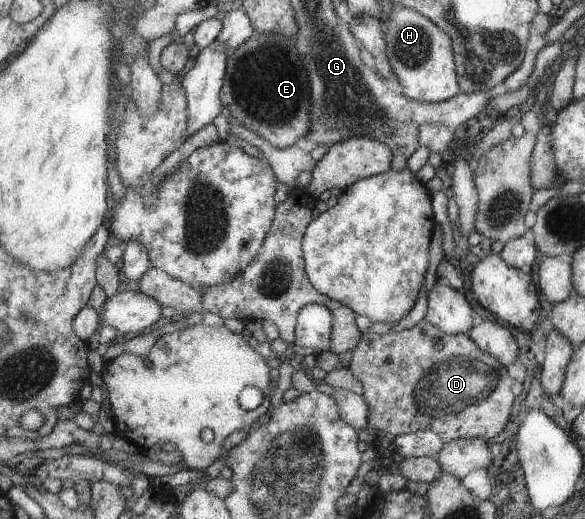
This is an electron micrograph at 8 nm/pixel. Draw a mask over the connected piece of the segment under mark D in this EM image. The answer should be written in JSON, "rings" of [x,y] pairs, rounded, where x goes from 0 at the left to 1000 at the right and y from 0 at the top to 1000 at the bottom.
{"rings":[[[725,611],[701,634],[687,636],[685,640],[663,640],[658,644],[622,642],[600,688],[598,711],[610,723],[610,728],[622,744],[619,761],[632,782],[631,819],[672,840],[699,836],[718,829],[735,829],[745,832],[761,854],[781,848],[783,844],[827,844],[834,848],[848,842],[851,834],[858,834],[862,823],[868,819],[868,811],[875,807],[875,784],[882,776],[879,757],[875,757],[879,734],[865,721],[865,715],[868,715],[865,705],[850,688],[824,676],[822,669],[817,669],[817,663],[810,661],[810,653],[800,644],[769,645],[757,640],[740,622],[735,622],[730,611]]]}

